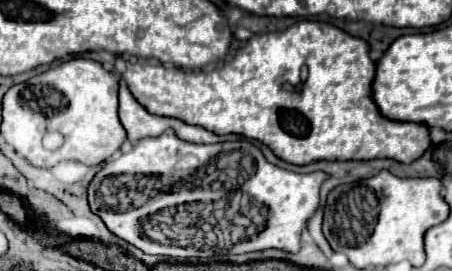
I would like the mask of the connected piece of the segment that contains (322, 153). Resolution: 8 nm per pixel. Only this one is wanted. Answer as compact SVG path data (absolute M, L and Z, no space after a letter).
M301 20L285 32L253 36L223 66L211 72L185 72L175 66L127 64L123 78L131 94L157 116L179 118L187 124L203 126L215 134L241 134L267 144L281 160L291 164L311 164L319 160L375 160L391 158L403 164L415 162L431 148L429 128L415 122L397 122L381 116L373 100L373 80L377 64L369 56L369 44L337 26L315 20Z

